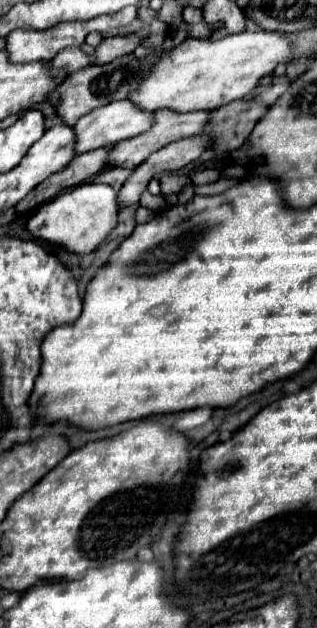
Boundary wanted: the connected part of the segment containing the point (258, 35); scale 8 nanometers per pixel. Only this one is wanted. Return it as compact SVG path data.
M241 31L219 41L189 37L163 53L127 99L143 111L215 111L231 101L245 99L263 75L273 73L275 65L291 61L293 49L295 45L287 37L273 31Z

